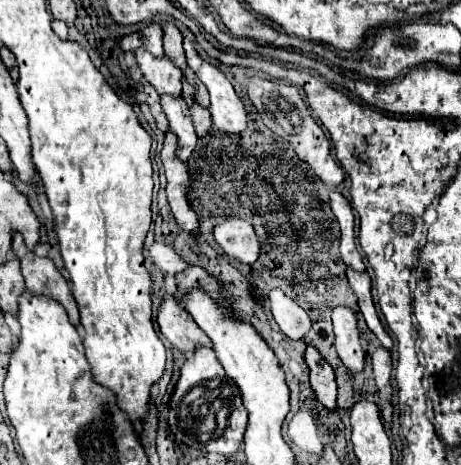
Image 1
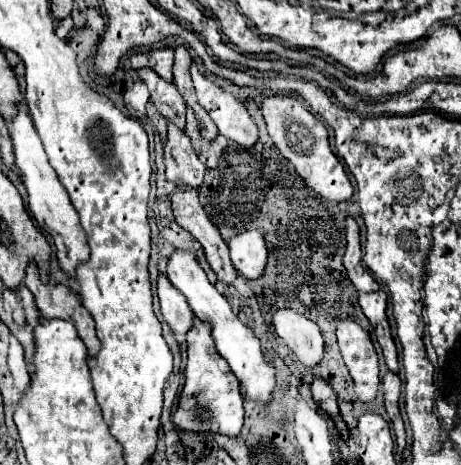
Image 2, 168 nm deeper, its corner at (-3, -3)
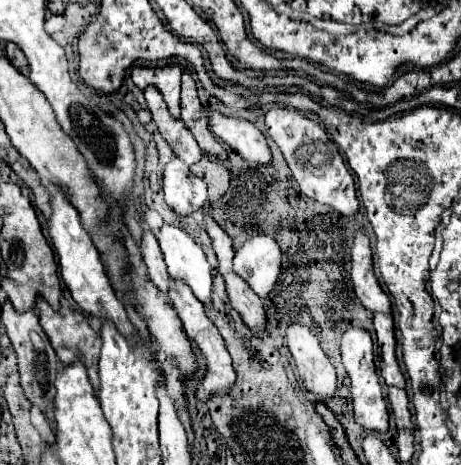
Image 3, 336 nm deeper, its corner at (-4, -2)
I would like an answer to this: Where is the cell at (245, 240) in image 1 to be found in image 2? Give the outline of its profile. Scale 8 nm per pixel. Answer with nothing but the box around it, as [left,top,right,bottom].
[228,230,268,280]

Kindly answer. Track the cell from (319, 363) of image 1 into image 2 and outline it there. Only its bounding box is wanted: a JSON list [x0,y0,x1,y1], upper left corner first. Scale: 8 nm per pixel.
[312,378,350,440]

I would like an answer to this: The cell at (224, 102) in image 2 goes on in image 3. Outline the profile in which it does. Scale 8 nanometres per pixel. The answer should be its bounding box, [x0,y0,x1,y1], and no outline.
[209,111,271,165]

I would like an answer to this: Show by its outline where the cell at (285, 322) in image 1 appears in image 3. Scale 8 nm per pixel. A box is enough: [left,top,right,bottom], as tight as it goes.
[285,323,337,399]

